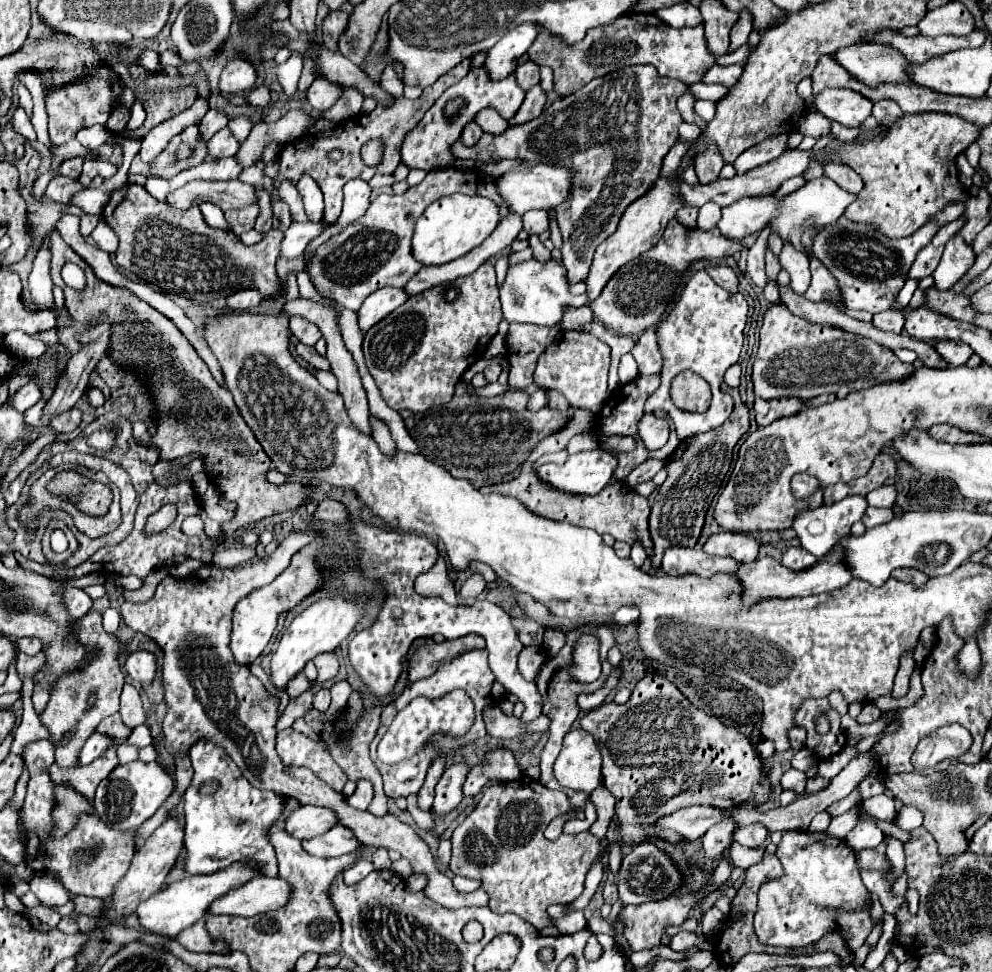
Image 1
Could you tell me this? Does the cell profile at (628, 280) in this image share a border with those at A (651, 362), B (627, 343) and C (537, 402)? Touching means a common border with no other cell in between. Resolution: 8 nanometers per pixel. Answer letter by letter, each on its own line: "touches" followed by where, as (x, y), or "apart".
A: touches (643, 331)
B: touches (614, 331)
C: apart

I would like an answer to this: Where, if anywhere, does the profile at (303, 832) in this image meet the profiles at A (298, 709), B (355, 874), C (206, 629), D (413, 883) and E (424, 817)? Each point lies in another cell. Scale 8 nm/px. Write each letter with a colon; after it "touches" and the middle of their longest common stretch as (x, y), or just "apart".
A: apart
B: apart
C: touches (326, 807)
D: apart
E: apart

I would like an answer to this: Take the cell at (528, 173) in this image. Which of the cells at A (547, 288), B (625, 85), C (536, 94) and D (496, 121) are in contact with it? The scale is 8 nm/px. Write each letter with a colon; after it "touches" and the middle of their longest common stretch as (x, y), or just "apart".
A: apart
B: touches (559, 166)
C: apart
D: apart

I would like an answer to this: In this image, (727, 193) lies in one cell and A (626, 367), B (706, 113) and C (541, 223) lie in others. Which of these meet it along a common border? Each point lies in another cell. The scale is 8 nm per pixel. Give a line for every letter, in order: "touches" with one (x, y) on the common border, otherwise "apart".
A: apart
B: apart
C: apart

